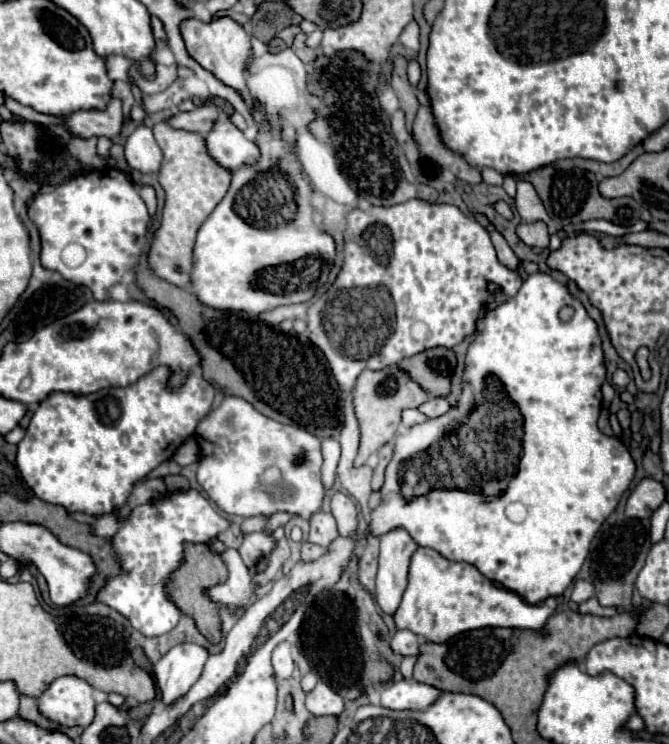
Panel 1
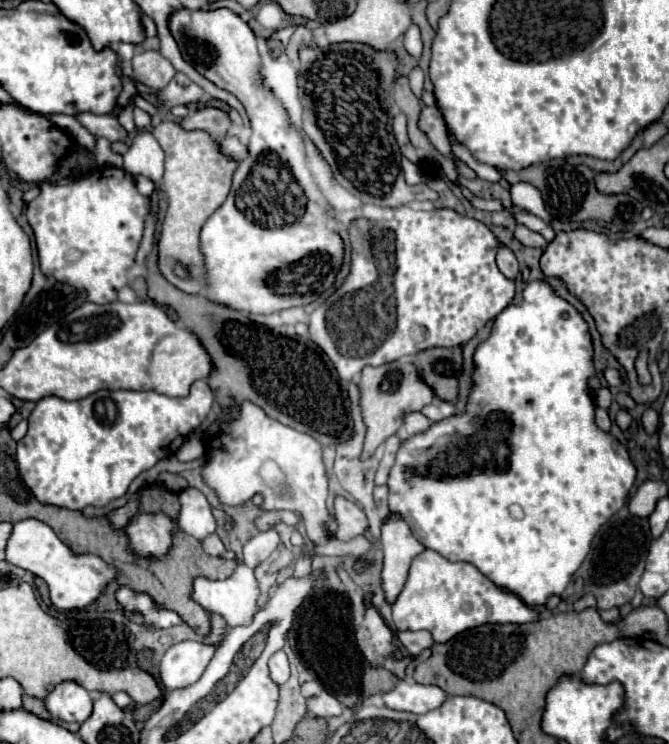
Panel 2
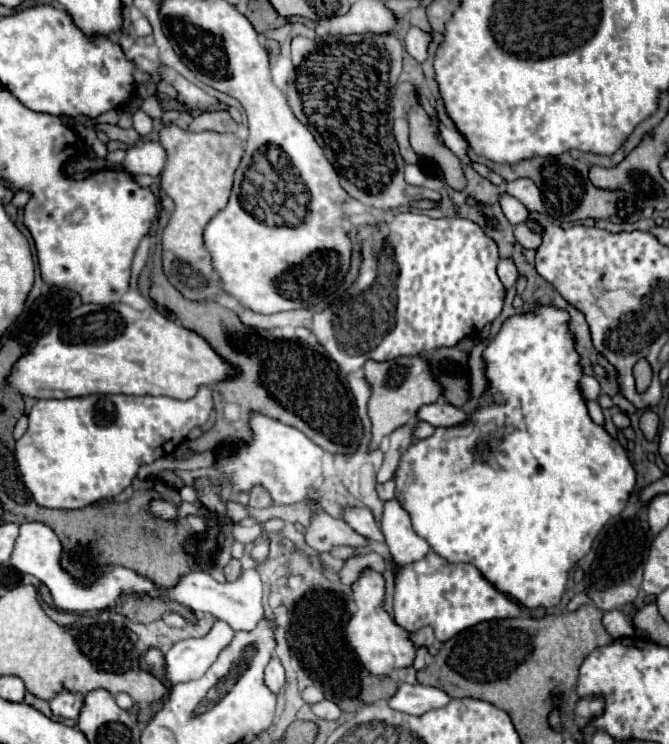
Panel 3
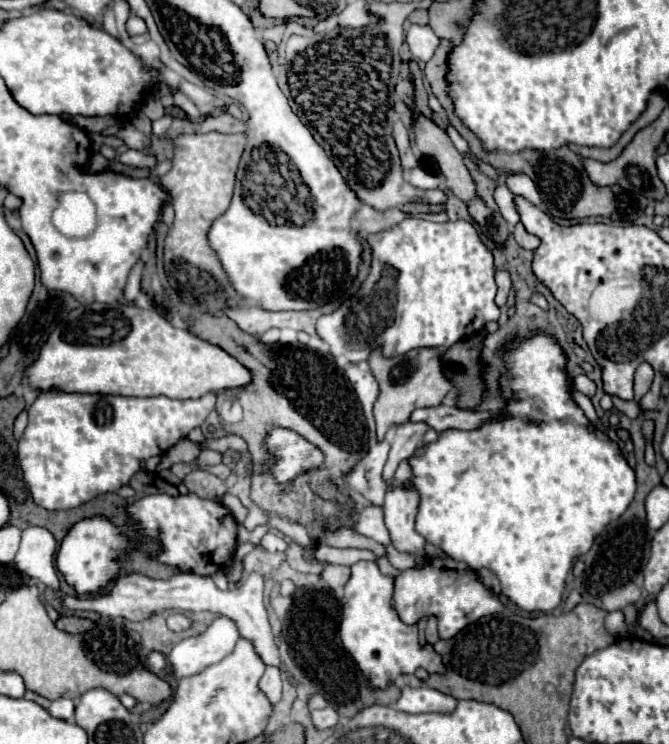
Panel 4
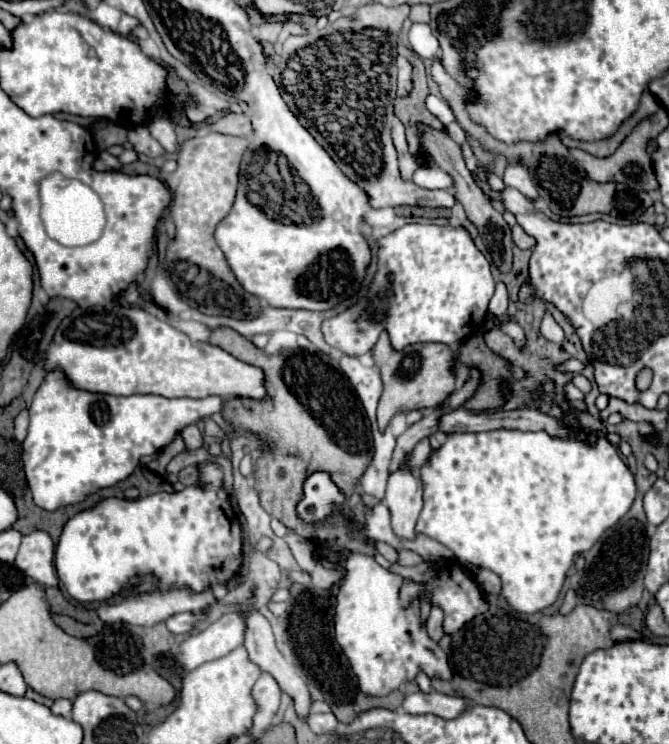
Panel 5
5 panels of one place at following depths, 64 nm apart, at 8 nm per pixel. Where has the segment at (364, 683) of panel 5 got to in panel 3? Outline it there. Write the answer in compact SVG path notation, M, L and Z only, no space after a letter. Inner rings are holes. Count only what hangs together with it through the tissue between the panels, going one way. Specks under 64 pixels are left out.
M366 570L354 584L354 602L356 612L352 614L348 626L346 626L346 638L354 652L358 654L360 662L366 666L372 674L390 674L390 668L404 668L412 666L416 648L408 638L408 632L400 628L382 608L384 598L384 578L382 574L374 570Z

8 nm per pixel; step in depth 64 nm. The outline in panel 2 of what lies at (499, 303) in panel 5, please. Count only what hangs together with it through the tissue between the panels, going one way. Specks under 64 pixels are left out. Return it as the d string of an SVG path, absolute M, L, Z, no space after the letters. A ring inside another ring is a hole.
M498 244L496 262L498 262L500 272L502 272L506 278L516 278L516 276L518 276L518 260L516 260L514 252L512 252L508 246Z

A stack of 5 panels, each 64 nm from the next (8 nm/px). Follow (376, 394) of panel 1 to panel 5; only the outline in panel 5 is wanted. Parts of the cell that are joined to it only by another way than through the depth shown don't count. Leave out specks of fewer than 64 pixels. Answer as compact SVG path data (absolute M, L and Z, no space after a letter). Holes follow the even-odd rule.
M382 332L376 346L372 348L372 356L384 384L384 390L378 402L378 412L376 412L380 432L386 430L388 422L392 420L396 412L436 408L454 392L456 376L452 372L452 366L456 362L456 354L444 344L414 344L402 352L396 352L390 346L388 334Z

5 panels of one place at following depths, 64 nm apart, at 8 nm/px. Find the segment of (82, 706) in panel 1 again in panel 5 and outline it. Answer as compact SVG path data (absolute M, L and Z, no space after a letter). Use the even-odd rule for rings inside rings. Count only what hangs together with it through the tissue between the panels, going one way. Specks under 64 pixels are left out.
M56 700L54 702L54 706L50 708L52 710L52 714L56 714L56 716L64 716L64 718L72 718L72 700Z

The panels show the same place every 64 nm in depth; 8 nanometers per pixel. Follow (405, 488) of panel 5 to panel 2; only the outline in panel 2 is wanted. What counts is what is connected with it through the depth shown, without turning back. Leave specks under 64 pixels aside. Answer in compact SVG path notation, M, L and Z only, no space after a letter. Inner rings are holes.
M390 516L382 526L382 590L388 604L394 604L404 582L408 578L408 568L414 556L418 556L424 546L414 538L408 524L400 516Z

